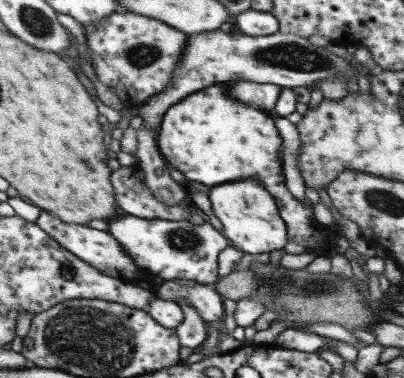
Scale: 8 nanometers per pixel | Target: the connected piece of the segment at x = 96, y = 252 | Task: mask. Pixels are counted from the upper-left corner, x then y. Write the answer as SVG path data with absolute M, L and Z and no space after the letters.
M42 210L35 222L63 247L66 247L69 251L77 255L77 257L90 263L92 267L105 273L105 275L124 280L128 284L134 284L137 283L137 281L145 281L145 279L151 279L151 277L153 278L155 276L155 274L149 272L147 268L137 266L135 260L129 257L124 247L117 241L117 238L112 233L108 232L108 230L101 231L101 229L94 229L86 225L67 223L59 216L47 210Z

